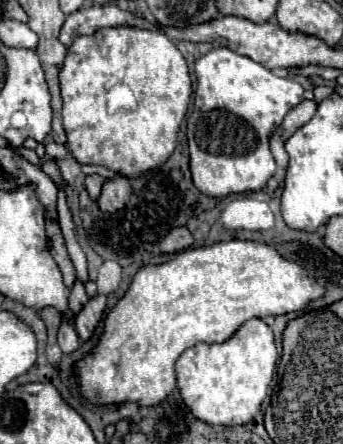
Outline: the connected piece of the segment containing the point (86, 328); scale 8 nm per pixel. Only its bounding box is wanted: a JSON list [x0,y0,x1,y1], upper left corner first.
[75,293,107,341]

